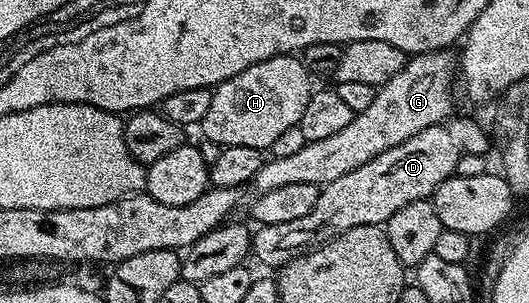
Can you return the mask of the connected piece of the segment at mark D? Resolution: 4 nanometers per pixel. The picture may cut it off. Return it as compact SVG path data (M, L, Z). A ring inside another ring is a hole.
M443 119L416 137L408 137L400 145L372 157L368 165L336 177L336 181L325 184L312 205L312 213L300 217L300 221L288 221L284 225L259 226L252 235L252 255L266 267L280 269L294 260L295 253L305 253L337 235L343 235L356 225L385 225L392 213L412 205L412 201L430 199L434 190L449 175L457 172L460 157L465 155L486 155L492 147L487 128L482 128L474 119Z

